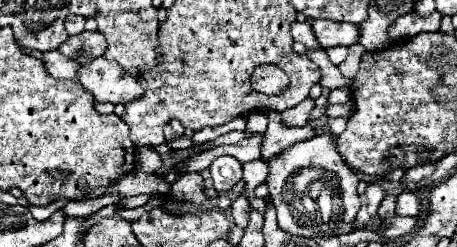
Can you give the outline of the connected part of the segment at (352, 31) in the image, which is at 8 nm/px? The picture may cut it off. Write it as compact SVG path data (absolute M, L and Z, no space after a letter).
M314 20L312 30L316 42L324 48L332 46L350 46L358 42L358 26L346 22L332 22L332 20Z

